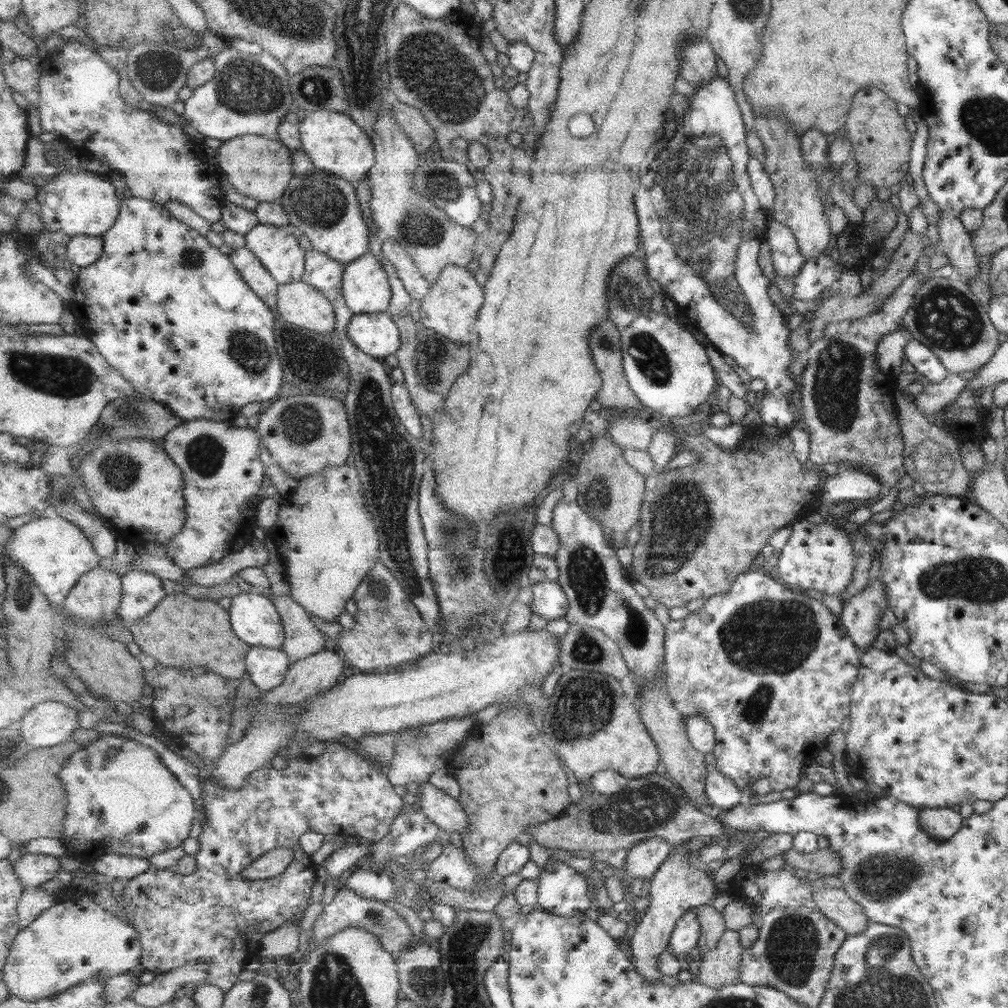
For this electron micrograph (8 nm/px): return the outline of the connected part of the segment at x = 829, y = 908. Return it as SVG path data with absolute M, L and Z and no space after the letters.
M819 883L812 892L816 909L826 918L834 921L847 935L866 932L871 920L864 913L864 907L856 903L842 888L830 887Z

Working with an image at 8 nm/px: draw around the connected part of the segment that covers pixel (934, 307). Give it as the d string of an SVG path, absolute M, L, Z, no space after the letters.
M931 274L913 298L908 312L902 317L903 326L909 331L910 338L926 345L938 356L948 373L961 375L966 370L978 370L993 357L1000 332L964 280Z

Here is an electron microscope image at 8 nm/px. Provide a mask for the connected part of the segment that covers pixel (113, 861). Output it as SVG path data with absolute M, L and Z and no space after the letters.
M124 854L102 856L92 865L92 869L110 879L131 880L148 872L153 862L150 859Z

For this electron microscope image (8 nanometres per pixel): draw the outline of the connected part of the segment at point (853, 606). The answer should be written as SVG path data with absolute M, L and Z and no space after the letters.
M872 581L865 590L845 603L840 621L849 638L863 652L872 647L880 633L879 623L887 607L885 591L879 581Z

